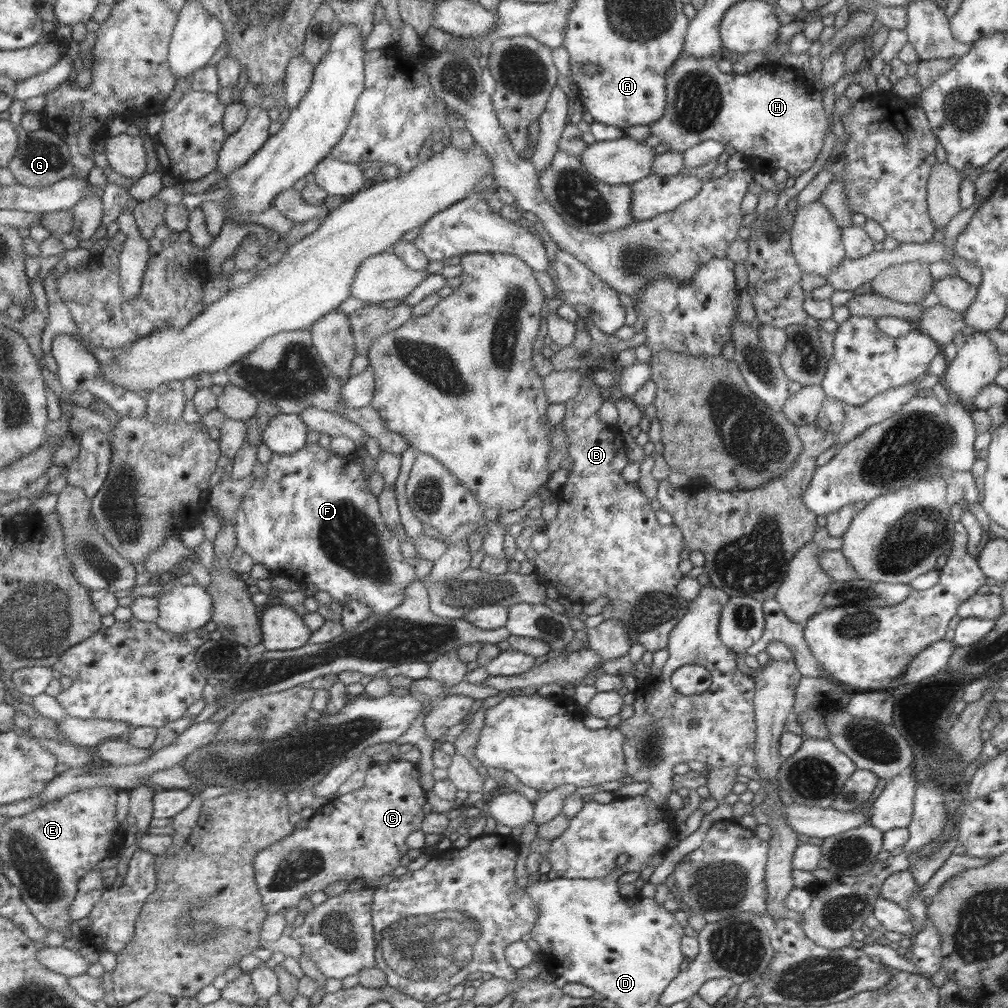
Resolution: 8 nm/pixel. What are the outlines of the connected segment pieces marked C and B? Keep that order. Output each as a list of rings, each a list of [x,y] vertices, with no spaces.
[[[405,760],[372,763],[365,771],[361,788],[329,799],[329,802],[315,810],[304,828],[294,828],[285,838],[257,852],[253,867],[267,916],[284,914],[297,907],[303,897],[308,898],[312,892],[323,890],[331,882],[345,880],[352,885],[375,889],[381,876],[391,874],[399,866],[399,858],[408,850],[404,840],[411,832],[420,829],[426,815],[421,809],[426,802],[425,791],[419,784],[419,773],[417,764]]]
[[[583,373],[583,377],[580,379],[579,390],[574,394],[574,397],[567,402],[563,402],[565,407],[565,414],[560,420],[561,426],[563,426],[563,432],[567,436],[567,458],[571,459],[573,466],[571,466],[569,472],[567,472],[567,480],[562,484],[556,493],[555,500],[558,503],[558,510],[555,515],[555,519],[545,524],[541,530],[546,534],[548,538],[547,549],[543,552],[535,552],[535,557],[530,561],[534,566],[534,573],[543,579],[550,592],[557,596],[560,600],[568,603],[588,604],[592,600],[595,600],[598,596],[607,596],[609,602],[602,608],[600,614],[604,619],[617,619],[620,623],[624,624],[628,637],[633,643],[641,644],[644,650],[651,652],[661,650],[667,646],[670,630],[680,621],[680,618],[686,613],[688,602],[679,596],[676,589],[676,584],[680,578],[685,575],[681,575],[679,572],[679,554],[682,552],[684,546],[682,545],[682,534],[679,527],[675,522],[668,525],[661,525],[657,523],[655,519],[655,512],[650,507],[650,501],[639,490],[636,482],[625,482],[621,477],[621,471],[627,464],[624,440],[614,426],[603,424],[599,418],[597,418],[597,411],[601,404],[603,404],[603,398],[599,387],[592,381],[589,373]]]

